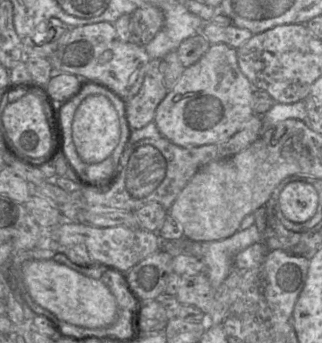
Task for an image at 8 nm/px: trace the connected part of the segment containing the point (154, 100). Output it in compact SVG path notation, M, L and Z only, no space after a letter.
M150 59L140 91L128 99L126 118L131 130L138 130L154 121L155 111L169 92L161 71L161 59Z

